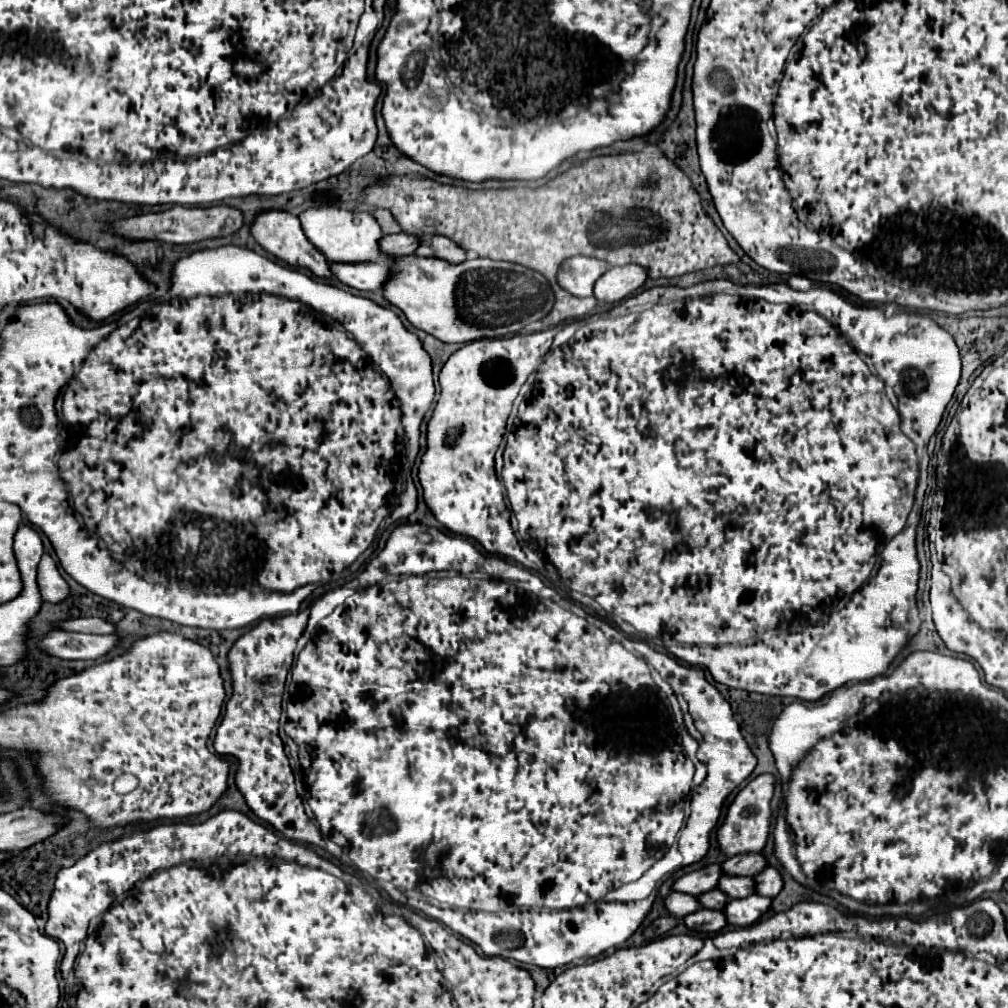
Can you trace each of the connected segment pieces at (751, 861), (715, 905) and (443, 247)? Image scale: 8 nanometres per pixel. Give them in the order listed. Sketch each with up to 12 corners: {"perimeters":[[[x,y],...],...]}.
{"perimeters":[[[762,852],[732,856],[722,864],[726,874],[762,872],[768,860]],[[722,890],[698,896],[698,902],[712,910],[726,906]],[[446,236],[422,238],[416,256],[464,262],[466,252]]]}

